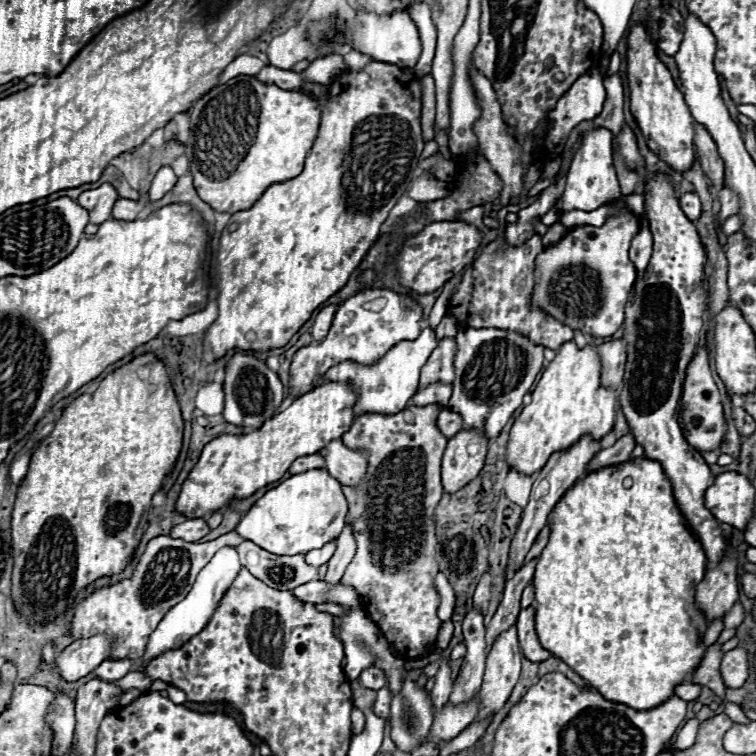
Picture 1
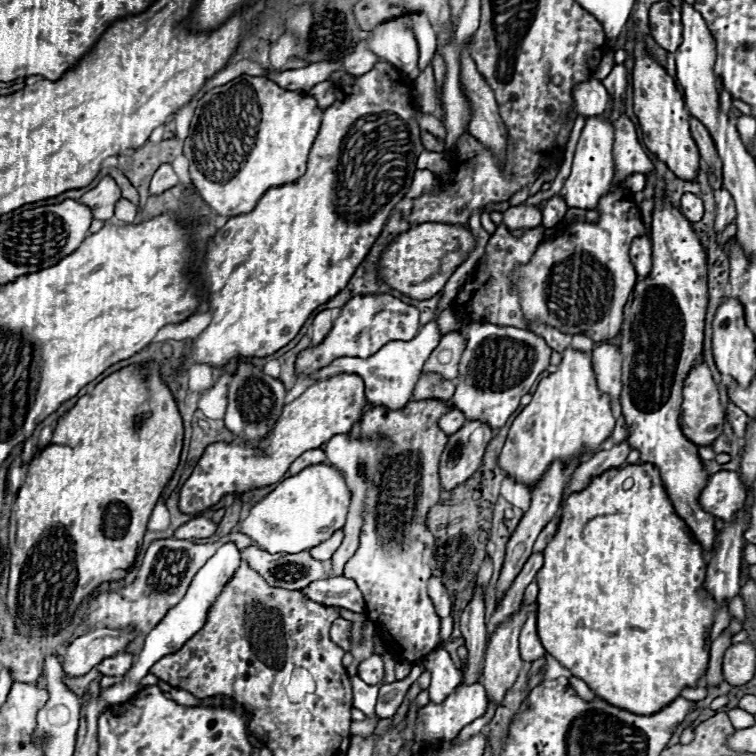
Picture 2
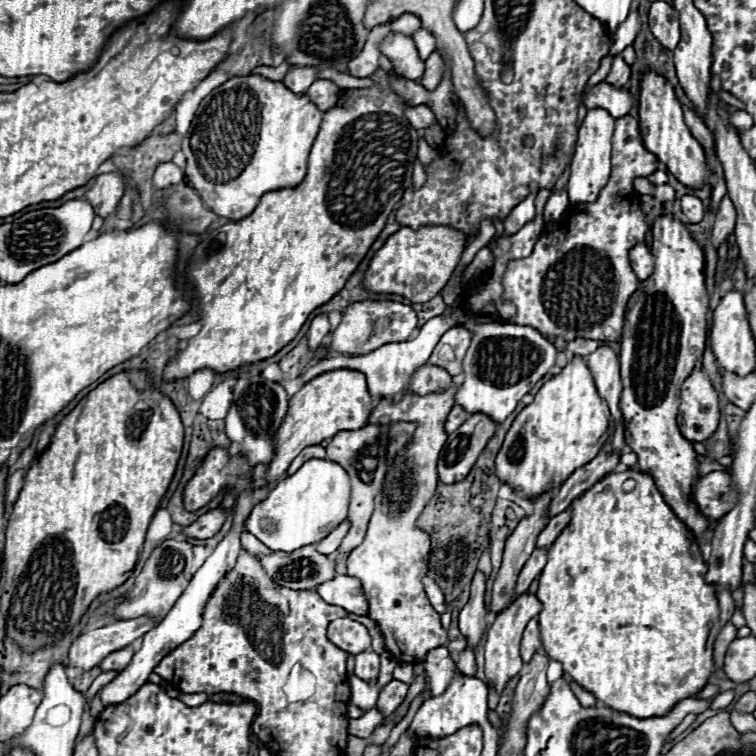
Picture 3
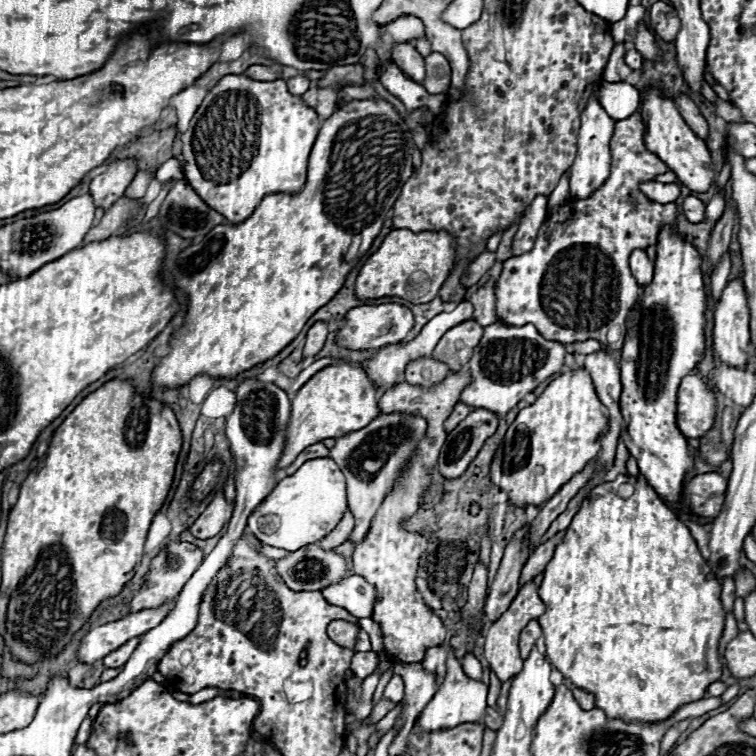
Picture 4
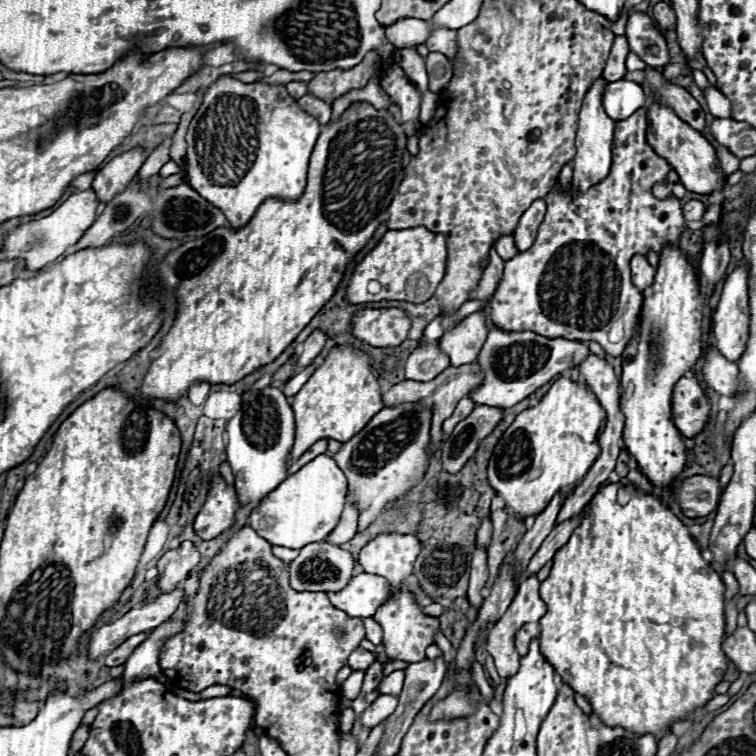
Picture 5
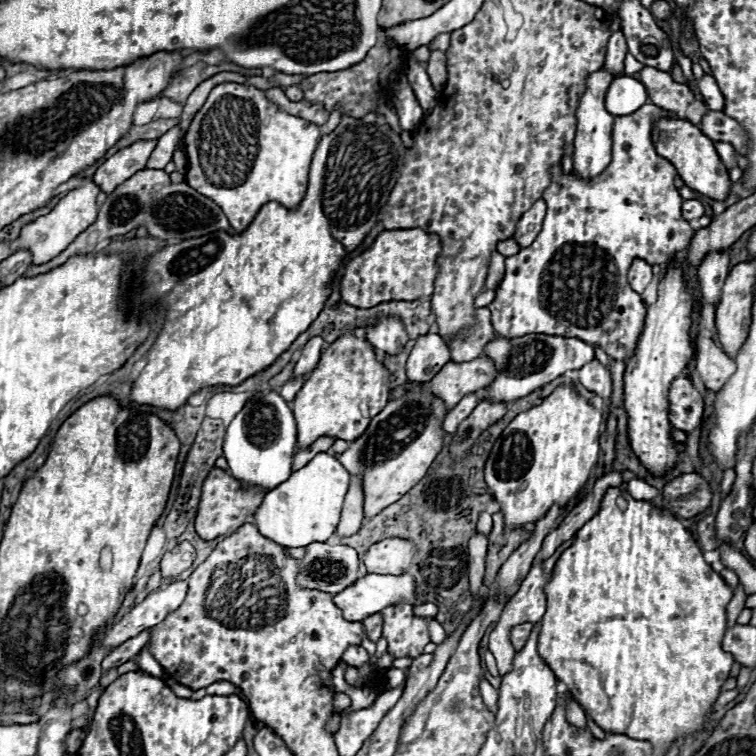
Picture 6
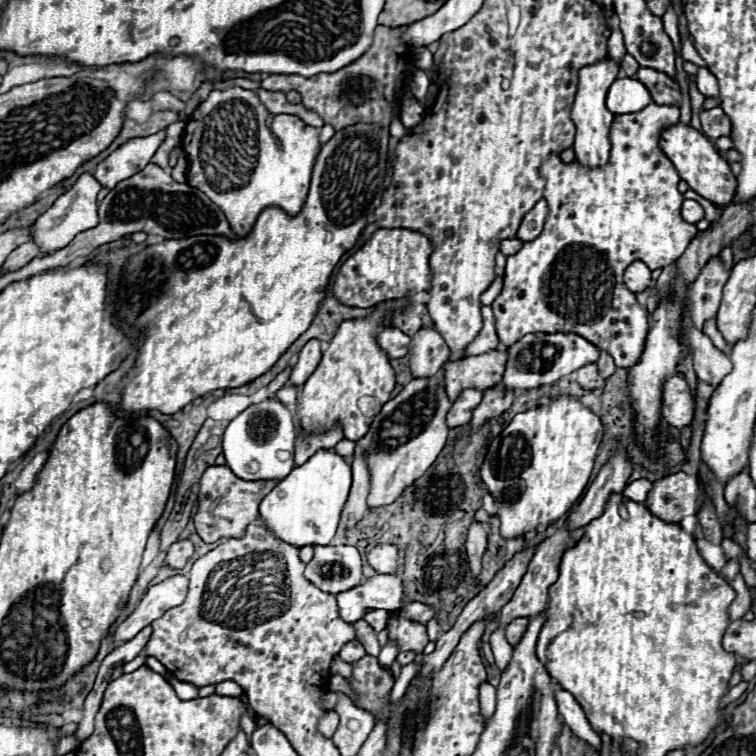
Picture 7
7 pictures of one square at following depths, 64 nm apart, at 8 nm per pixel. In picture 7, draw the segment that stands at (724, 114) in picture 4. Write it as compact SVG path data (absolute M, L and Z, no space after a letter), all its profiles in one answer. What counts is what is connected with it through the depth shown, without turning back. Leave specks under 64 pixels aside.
M700 68L698 74L696 74L696 84L698 84L698 90L706 96L706 98L716 98L718 100L718 84L716 84L716 78L706 70L706 68Z

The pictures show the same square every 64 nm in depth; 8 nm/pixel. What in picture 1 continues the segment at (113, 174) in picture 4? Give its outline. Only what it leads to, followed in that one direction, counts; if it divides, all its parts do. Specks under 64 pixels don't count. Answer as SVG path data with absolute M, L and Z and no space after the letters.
M102 184L100 188L82 192L76 202L88 210L92 224L102 224L112 218L110 214L116 200L118 200L118 192L110 184Z

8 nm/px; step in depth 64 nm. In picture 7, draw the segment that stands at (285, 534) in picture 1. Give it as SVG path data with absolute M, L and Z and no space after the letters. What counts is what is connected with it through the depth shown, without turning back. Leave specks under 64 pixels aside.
M318 450L304 466L294 468L288 478L276 484L276 488L264 496L260 504L262 524L282 542L292 546L328 546L336 534L340 512L350 492L350 466L342 456L330 450Z

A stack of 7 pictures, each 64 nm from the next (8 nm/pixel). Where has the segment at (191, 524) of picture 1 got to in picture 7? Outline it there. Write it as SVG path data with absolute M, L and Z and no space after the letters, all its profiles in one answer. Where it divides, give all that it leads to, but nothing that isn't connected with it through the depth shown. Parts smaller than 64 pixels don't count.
M210 466L200 480L200 496L198 496L198 512L194 516L196 530L204 542L216 542L218 538L240 538L246 526L260 518L258 506L272 490L276 482L248 482L236 478L228 466Z

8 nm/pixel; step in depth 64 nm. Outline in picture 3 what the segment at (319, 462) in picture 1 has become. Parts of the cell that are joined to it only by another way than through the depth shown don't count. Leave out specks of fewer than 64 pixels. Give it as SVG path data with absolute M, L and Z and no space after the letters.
M308 446L308 448L304 448L304 450L294 458L294 462L290 464L290 468L286 470L286 476L292 476L304 462L308 462L308 460L312 460L312 458L324 460L324 458L326 458L326 450L324 450L322 446Z

